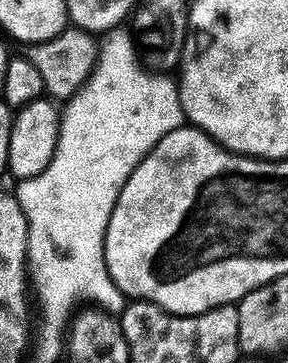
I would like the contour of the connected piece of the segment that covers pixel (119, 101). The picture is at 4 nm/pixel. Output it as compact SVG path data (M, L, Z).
M111 30L105 33L103 42L97 49L96 65L87 77L86 83L75 94L65 101L66 106L60 116L58 125L58 141L56 142L56 150L52 162L48 162L48 166L40 173L27 180L18 180L16 186L16 195L18 204L24 210L24 218L28 226L28 242L26 243L26 255L28 257L28 274L32 279L32 286L38 290L38 298L42 302L42 314L46 318L46 324L50 328L46 328L42 332L42 336L48 343L54 344L63 339L63 329L67 327L68 317L75 311L77 302L81 296L91 296L93 303L97 307L111 313L121 313L126 307L128 300L123 296L122 291L116 286L116 282L112 282L112 274L108 274L108 266L104 258L104 238L108 230L108 218L112 218L112 210L116 206L116 198L120 194L120 190L124 190L124 182L128 182L128 178L132 174L132 170L136 170L136 166L150 151L156 146L156 142L160 142L160 138L164 138L164 134L168 134L172 130L183 127L184 117L182 115L182 103L178 97L178 85L169 75L151 74L144 70L140 63L140 52L136 47L135 41L132 39L129 31Z

